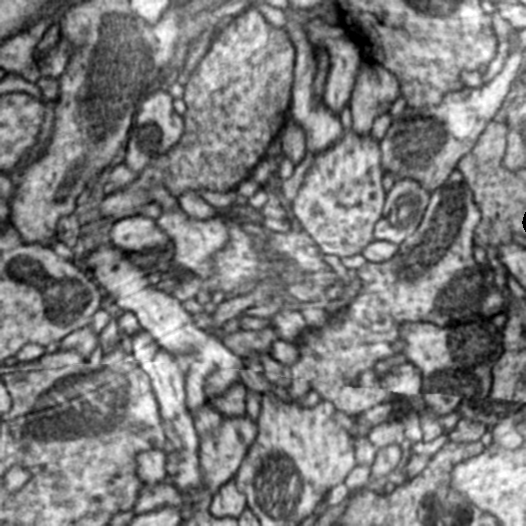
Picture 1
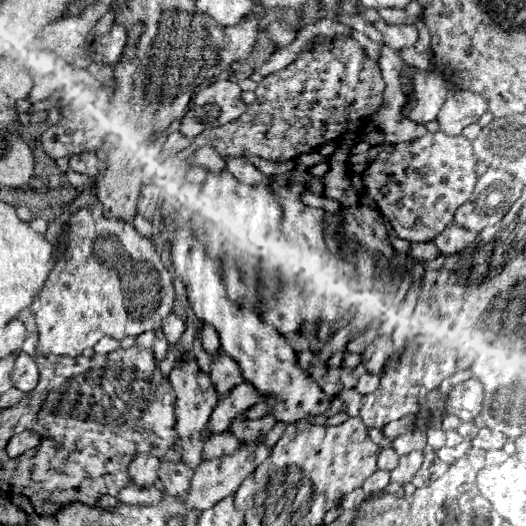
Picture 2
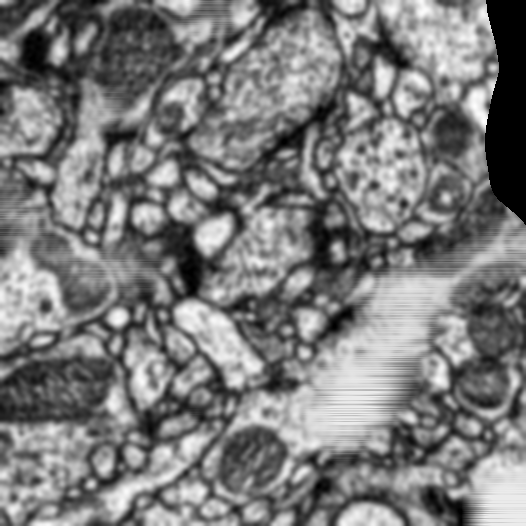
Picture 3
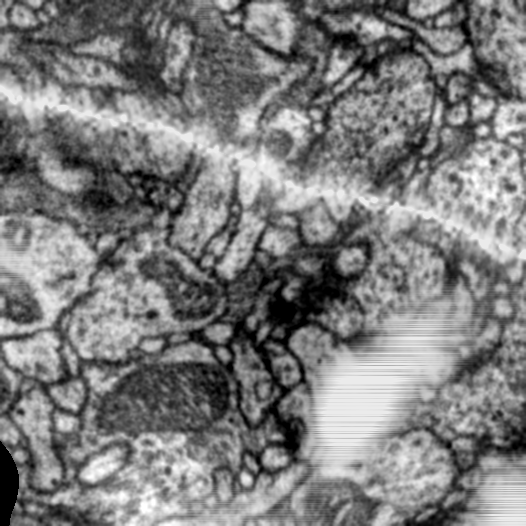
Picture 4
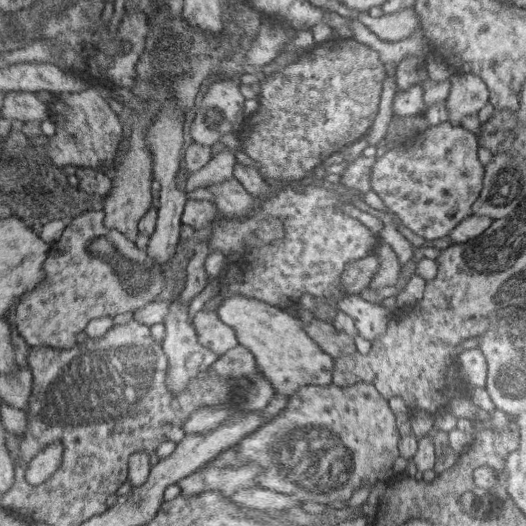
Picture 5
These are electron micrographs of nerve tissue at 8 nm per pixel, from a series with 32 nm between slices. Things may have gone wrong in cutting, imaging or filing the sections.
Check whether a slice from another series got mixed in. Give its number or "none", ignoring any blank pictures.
none

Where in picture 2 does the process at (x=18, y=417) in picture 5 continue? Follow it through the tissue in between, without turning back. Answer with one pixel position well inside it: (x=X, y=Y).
(x=11, y=397)

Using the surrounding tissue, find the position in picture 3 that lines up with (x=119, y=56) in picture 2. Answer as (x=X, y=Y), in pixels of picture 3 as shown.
(x=67, y=63)

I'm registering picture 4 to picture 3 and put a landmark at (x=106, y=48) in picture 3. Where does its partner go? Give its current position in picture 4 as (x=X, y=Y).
(x=197, y=60)

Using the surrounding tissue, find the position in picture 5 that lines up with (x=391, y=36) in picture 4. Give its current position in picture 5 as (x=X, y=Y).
(x=329, y=24)

